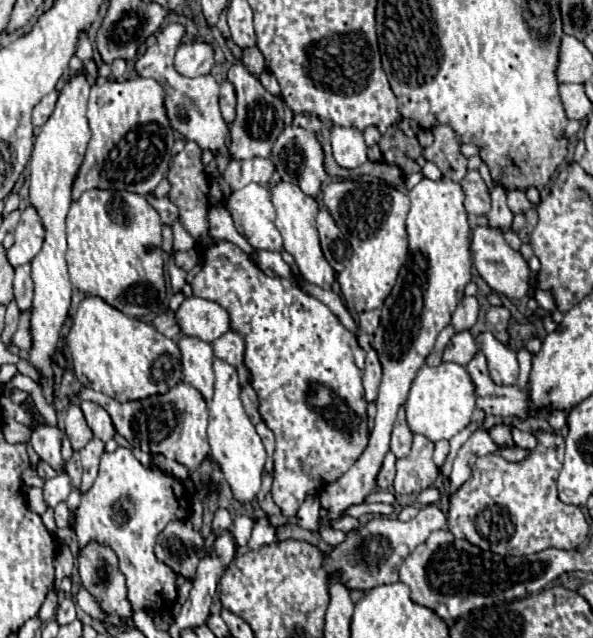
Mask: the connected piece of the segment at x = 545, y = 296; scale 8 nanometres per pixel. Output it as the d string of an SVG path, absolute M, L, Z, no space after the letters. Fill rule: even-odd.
M536 290L536 292L534 292L534 300L536 300L536 302L538 302L546 312L556 310L556 304L554 304L552 294L550 294L550 292L546 292L546 290Z

